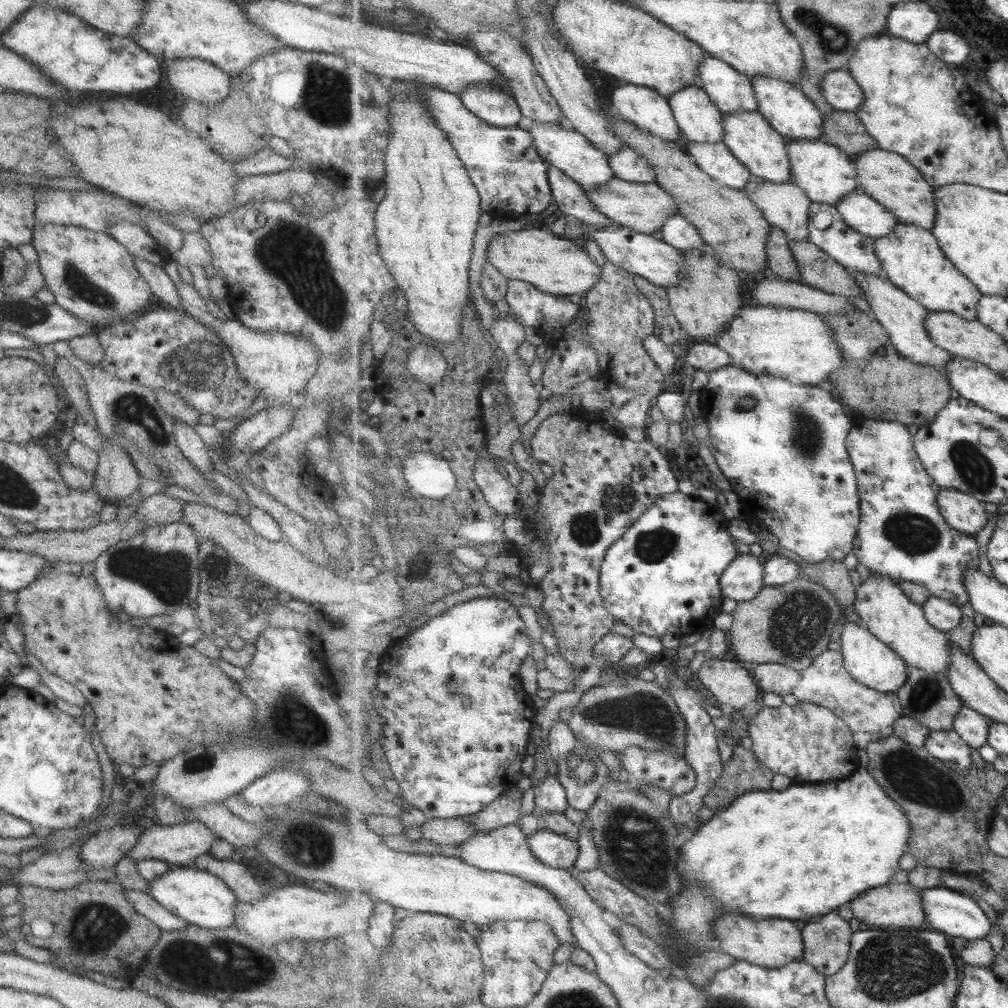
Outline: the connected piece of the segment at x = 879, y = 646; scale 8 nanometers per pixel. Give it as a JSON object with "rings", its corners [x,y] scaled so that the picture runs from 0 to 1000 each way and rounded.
{"rings":[[[838,618],[832,637],[840,665],[854,679],[859,679],[862,683],[874,687],[890,687],[899,678],[902,662],[899,655],[892,651],[883,640],[872,635],[872,632],[868,631],[857,619]]]}

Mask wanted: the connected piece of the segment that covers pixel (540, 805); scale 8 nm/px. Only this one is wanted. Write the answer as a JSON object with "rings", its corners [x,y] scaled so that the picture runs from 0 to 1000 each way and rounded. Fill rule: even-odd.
{"rings":[[[545,769],[533,780],[530,789],[531,801],[529,807],[534,812],[540,806],[559,807],[564,798],[563,798],[563,788],[561,782],[557,780],[557,776],[549,769]]]}

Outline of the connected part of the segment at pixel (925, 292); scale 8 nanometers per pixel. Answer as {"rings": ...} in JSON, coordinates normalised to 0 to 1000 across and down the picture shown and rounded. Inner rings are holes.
{"rings":[[[893,220],[887,229],[869,236],[869,250],[878,274],[922,309],[941,309],[957,317],[970,316],[971,301],[976,292],[943,260],[931,235],[922,227]]]}

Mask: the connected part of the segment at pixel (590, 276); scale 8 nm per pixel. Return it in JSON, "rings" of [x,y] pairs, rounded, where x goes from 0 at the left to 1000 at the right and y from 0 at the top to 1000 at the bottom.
{"rings":[[[534,226],[492,233],[484,244],[483,258],[505,278],[522,279],[548,293],[577,294],[597,276],[597,266],[586,258],[579,245],[572,244],[568,238],[560,234]]]}

